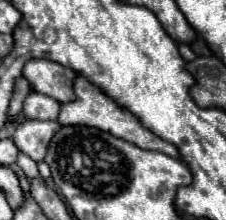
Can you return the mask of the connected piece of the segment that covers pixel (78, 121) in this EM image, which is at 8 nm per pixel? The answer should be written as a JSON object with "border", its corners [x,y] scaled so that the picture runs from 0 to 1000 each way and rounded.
{"border":[[[336,341],[336,359],[327,359],[327,432],[336,432],[327,459],[265,468],[265,523],[257,523],[257,559],[265,568],[389,568],[389,577],[425,577],[425,586],[496,605],[504,623],[531,623],[549,641],[593,650],[619,677],[681,677],[681,686],[717,686],[717,695],[735,695],[752,714],[788,714],[788,677],[770,659],[752,659],[743,641],[717,641],[664,586],[628,577],[628,559],[575,505],[549,505],[540,486],[522,486],[487,441],[469,441],[451,414],[434,414],[381,350]]]}

